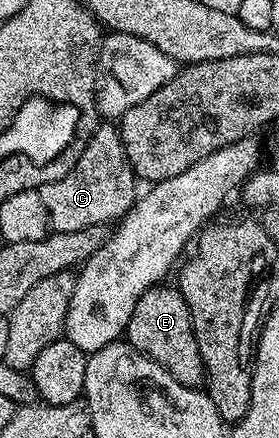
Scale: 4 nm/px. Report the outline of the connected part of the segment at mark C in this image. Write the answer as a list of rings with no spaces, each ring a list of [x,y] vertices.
[[[103,122],[96,125],[74,168],[61,179],[43,183],[38,191],[41,202],[45,203],[50,227],[56,232],[72,233],[73,230],[87,229],[91,225],[108,225],[122,219],[139,197],[137,183],[118,127],[114,123]]]

